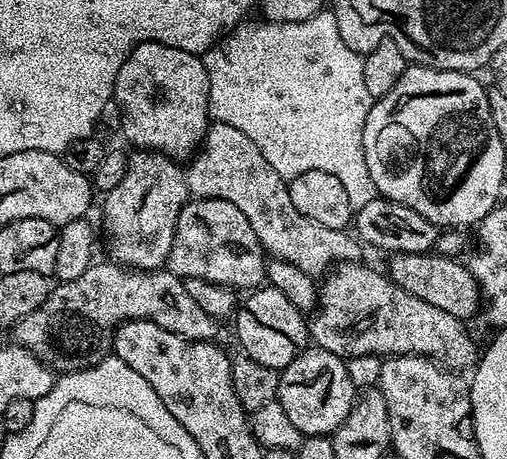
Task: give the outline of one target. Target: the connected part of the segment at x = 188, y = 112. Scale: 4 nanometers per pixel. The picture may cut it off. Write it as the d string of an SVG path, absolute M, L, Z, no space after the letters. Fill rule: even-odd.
M159 42L137 44L127 54L115 78L113 100L121 103L121 124L134 149L161 152L178 162L188 161L196 153L211 123L204 59Z

